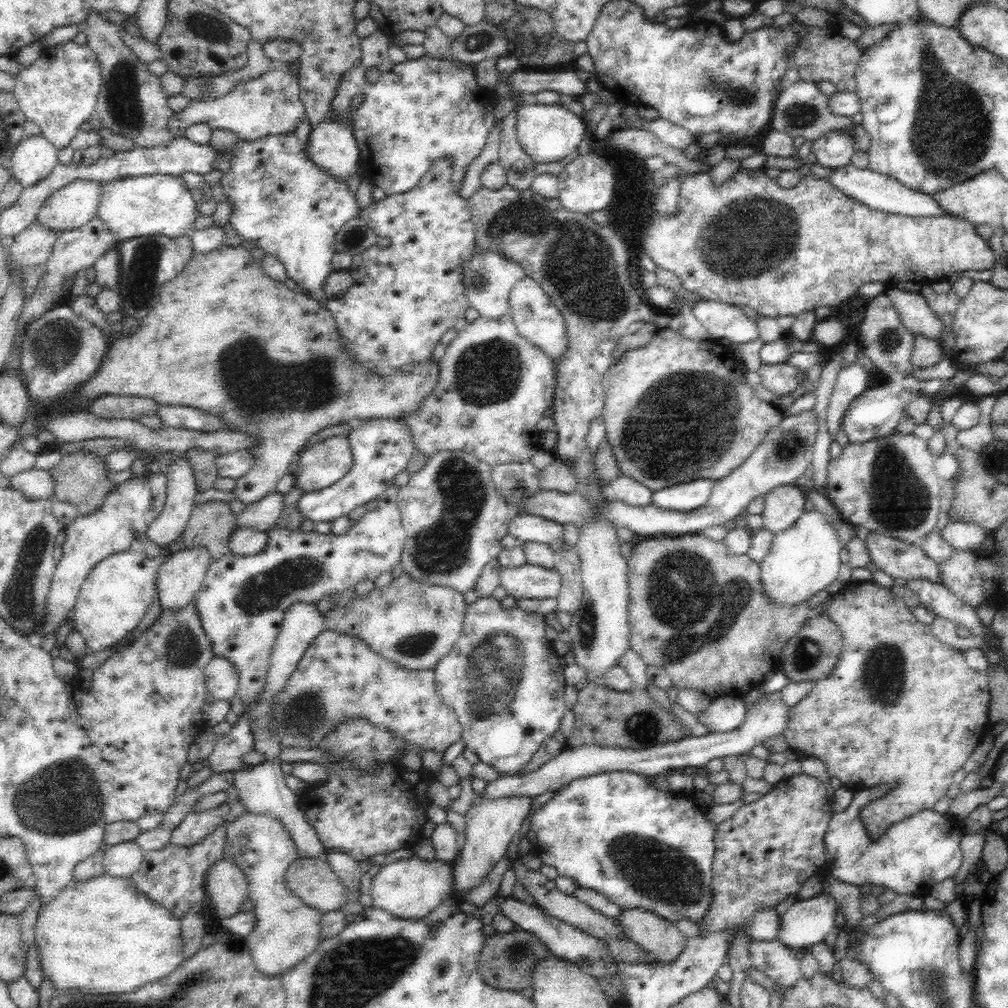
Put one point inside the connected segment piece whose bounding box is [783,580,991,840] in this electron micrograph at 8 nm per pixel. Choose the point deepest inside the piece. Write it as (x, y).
(901, 707)

